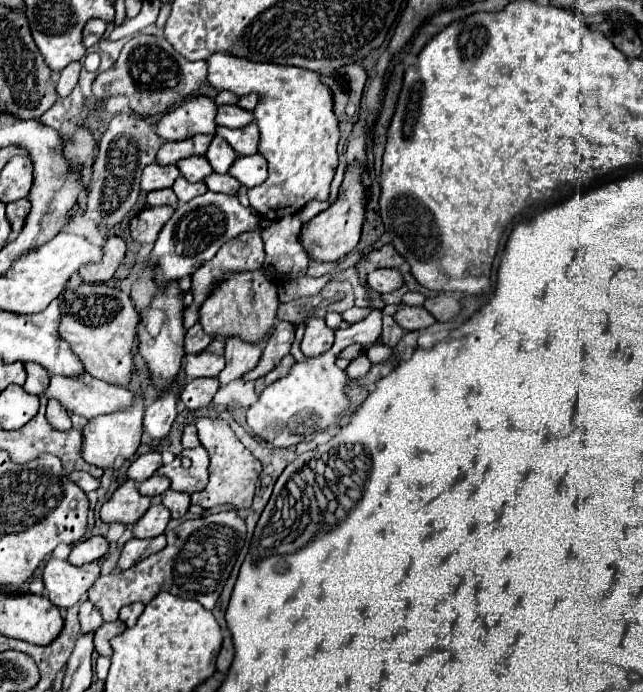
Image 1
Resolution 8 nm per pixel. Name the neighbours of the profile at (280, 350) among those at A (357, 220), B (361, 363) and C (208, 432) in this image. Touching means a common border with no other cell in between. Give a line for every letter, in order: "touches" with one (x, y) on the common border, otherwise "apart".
A: apart
B: apart
C: apart

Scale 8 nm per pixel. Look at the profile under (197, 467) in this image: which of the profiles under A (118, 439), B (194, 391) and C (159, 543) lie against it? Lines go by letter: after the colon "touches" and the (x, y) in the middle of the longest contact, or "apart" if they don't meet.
A: apart
B: apart
C: apart

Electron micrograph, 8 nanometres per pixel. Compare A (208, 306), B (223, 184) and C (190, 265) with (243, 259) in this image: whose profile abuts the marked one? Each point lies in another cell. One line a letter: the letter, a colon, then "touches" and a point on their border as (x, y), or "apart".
A: touches (217, 283)
B: apart
C: touches (224, 244)

